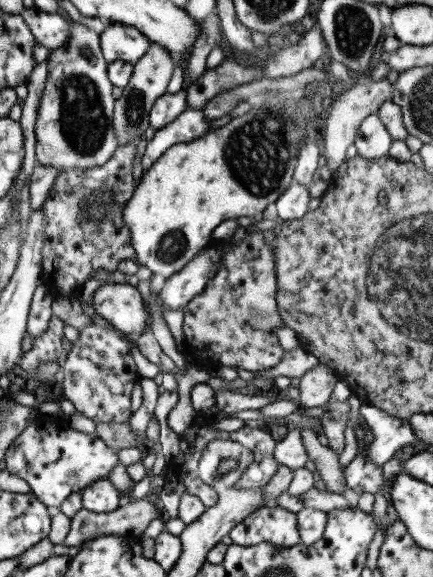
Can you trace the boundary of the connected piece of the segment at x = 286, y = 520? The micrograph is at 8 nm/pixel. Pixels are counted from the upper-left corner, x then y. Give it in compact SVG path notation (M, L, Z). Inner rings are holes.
M277 505L257 508L227 535L231 543L240 547L250 547L263 542L278 548L289 548L299 544L296 514L287 512Z

